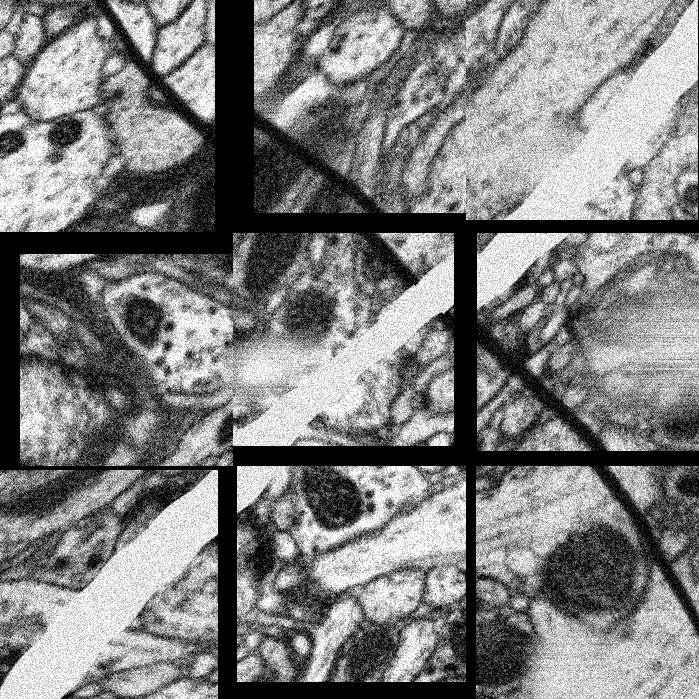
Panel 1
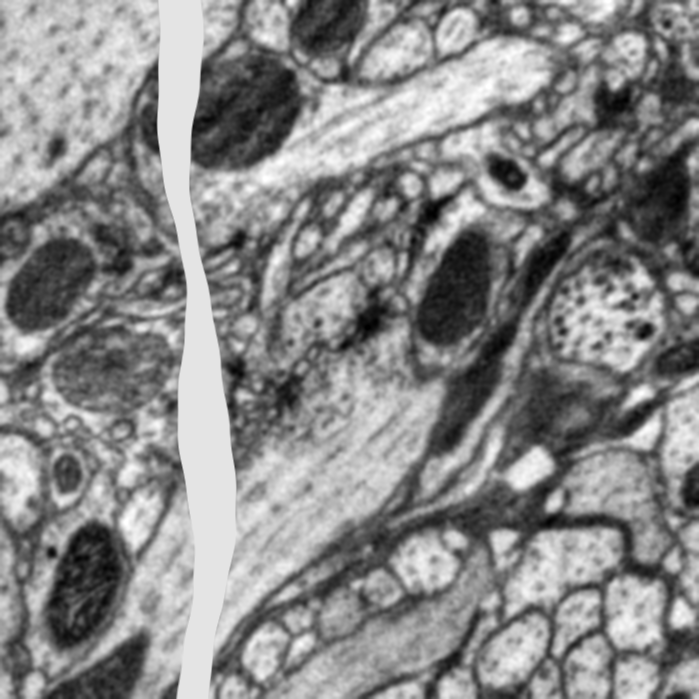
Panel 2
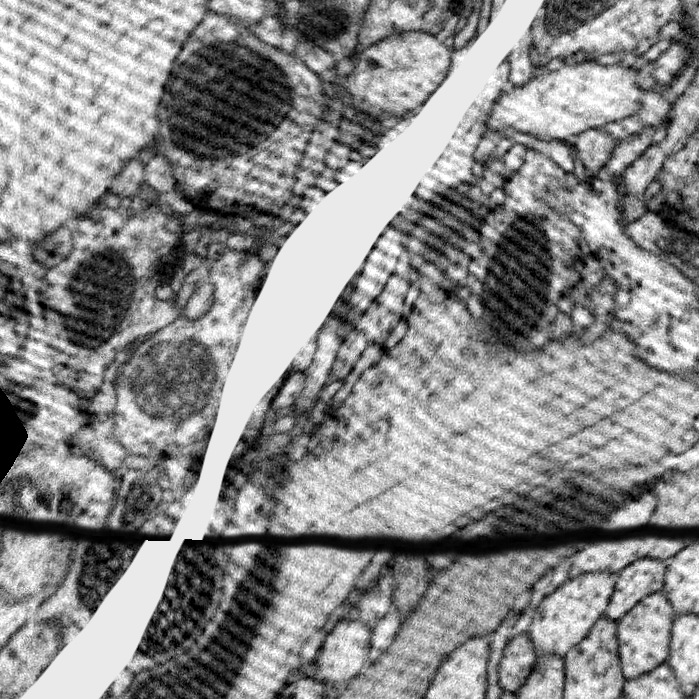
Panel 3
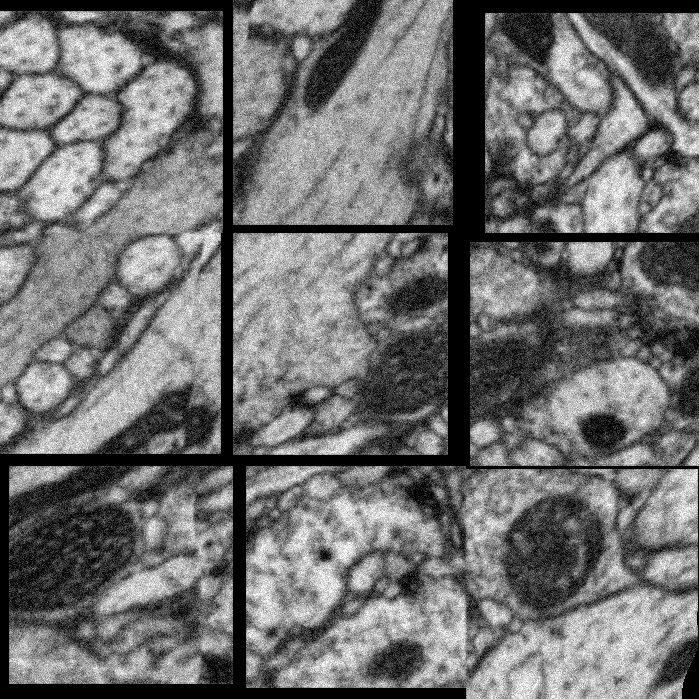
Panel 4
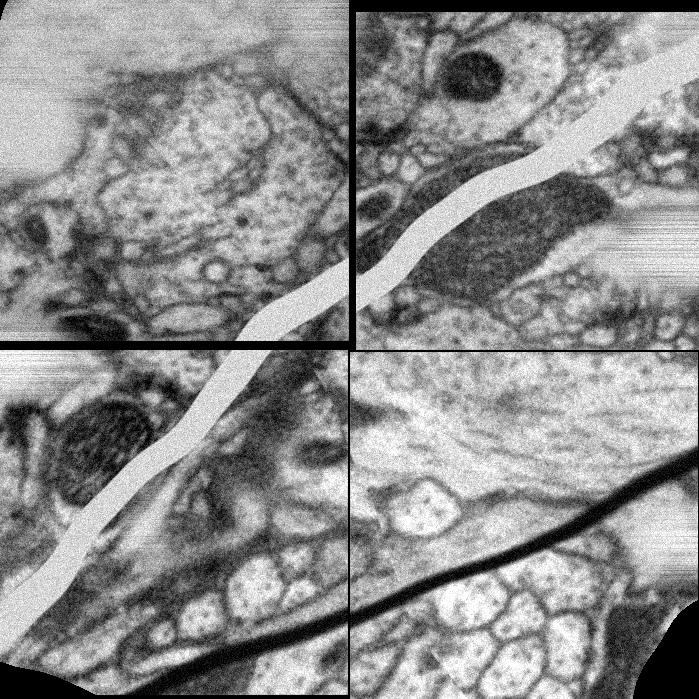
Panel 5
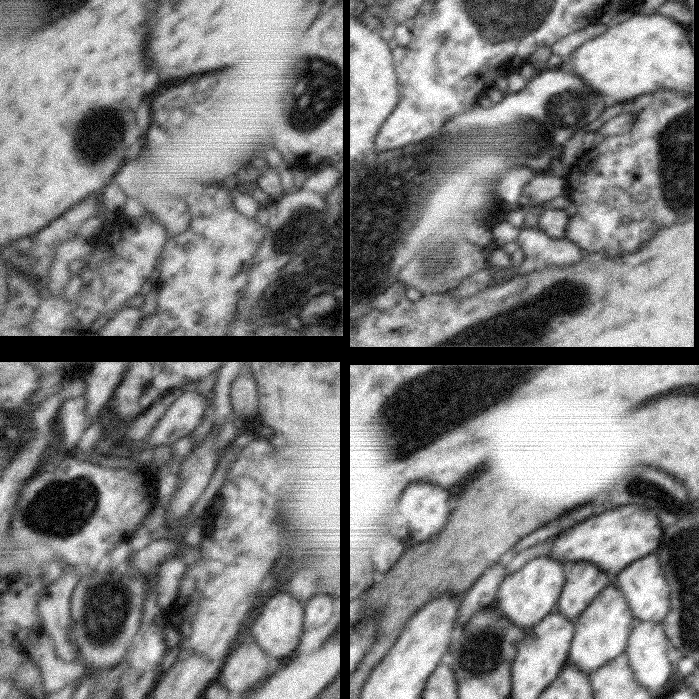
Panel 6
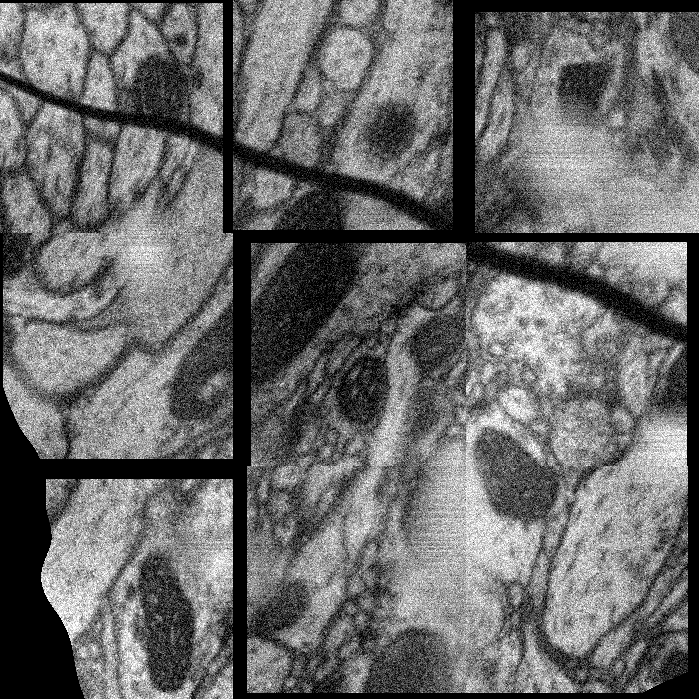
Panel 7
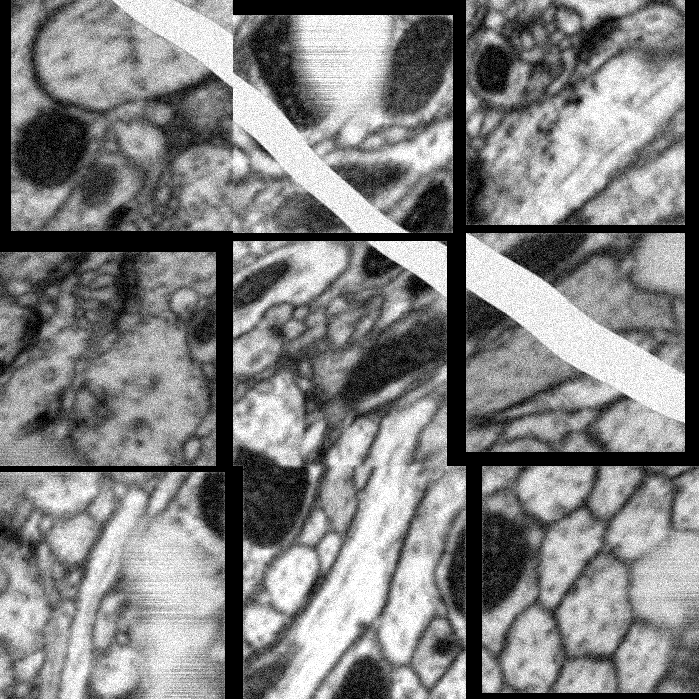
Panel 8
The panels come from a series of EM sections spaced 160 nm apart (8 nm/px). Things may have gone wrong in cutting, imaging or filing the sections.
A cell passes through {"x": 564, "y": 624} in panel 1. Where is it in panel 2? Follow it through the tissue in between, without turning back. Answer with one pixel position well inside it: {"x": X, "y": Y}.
{"x": 269, "y": 23}

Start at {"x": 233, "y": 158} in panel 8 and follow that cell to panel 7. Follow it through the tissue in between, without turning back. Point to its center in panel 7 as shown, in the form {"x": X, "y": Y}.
{"x": 519, "y": 404}

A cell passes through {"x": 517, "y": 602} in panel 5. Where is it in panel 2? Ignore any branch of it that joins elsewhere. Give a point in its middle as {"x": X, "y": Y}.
{"x": 583, "y": 612}

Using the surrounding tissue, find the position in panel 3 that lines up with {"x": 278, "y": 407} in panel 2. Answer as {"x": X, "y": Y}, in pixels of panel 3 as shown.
{"x": 305, "y": 431}

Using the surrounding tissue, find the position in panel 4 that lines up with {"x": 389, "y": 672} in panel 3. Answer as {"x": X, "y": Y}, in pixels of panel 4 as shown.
{"x": 1, "y": 353}

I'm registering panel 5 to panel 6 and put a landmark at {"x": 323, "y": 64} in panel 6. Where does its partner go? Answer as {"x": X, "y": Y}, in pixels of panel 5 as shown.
{"x": 487, "y": 58}

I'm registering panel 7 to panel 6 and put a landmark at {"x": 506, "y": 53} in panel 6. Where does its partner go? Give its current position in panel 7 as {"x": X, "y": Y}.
{"x": 391, "y": 625}

